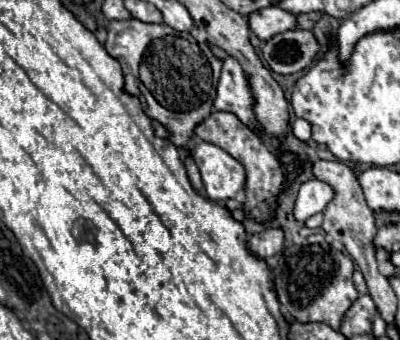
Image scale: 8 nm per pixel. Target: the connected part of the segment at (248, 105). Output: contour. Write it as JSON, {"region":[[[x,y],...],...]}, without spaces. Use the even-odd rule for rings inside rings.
{"region":[[[227,56],[223,60],[221,78],[217,84],[215,108],[233,112],[243,124],[247,124],[253,130],[259,128],[253,114],[253,96],[251,96],[247,74],[243,72],[241,64],[233,56]]]}

